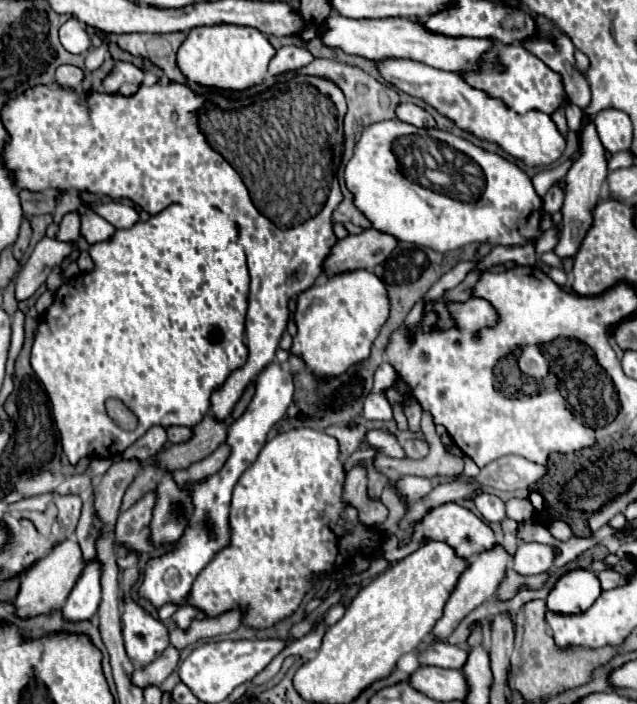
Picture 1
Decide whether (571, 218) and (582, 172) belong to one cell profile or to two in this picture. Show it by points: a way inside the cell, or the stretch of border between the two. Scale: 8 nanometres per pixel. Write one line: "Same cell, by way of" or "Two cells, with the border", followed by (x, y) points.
Same cell, by way of (586, 196)

